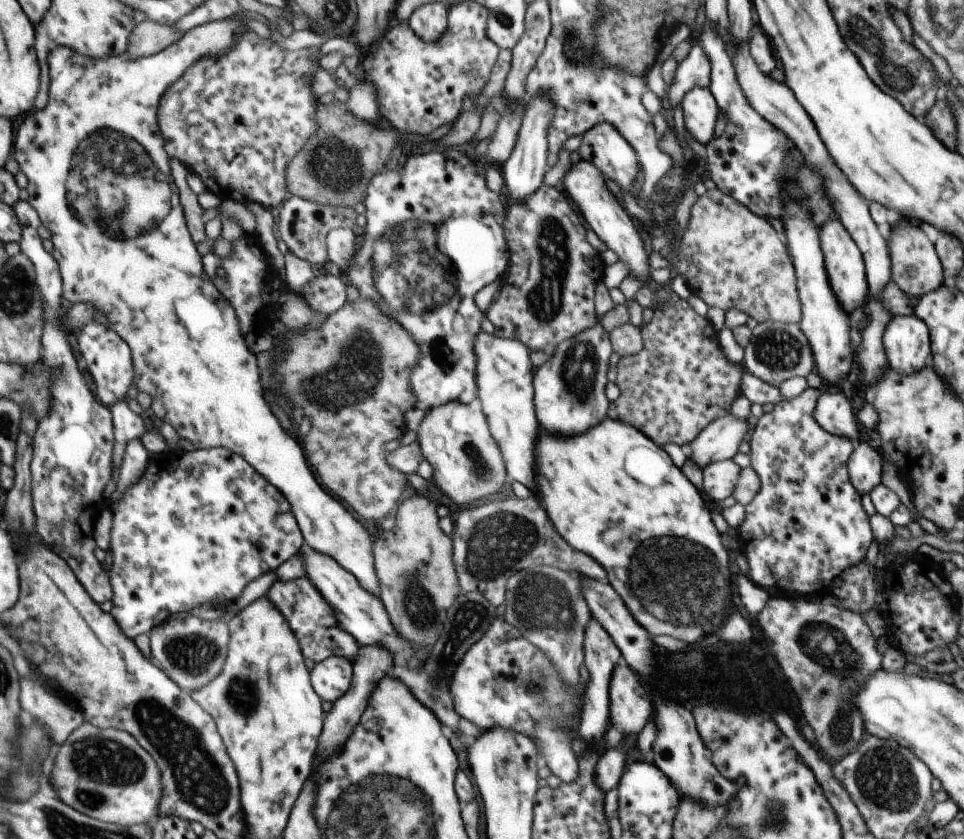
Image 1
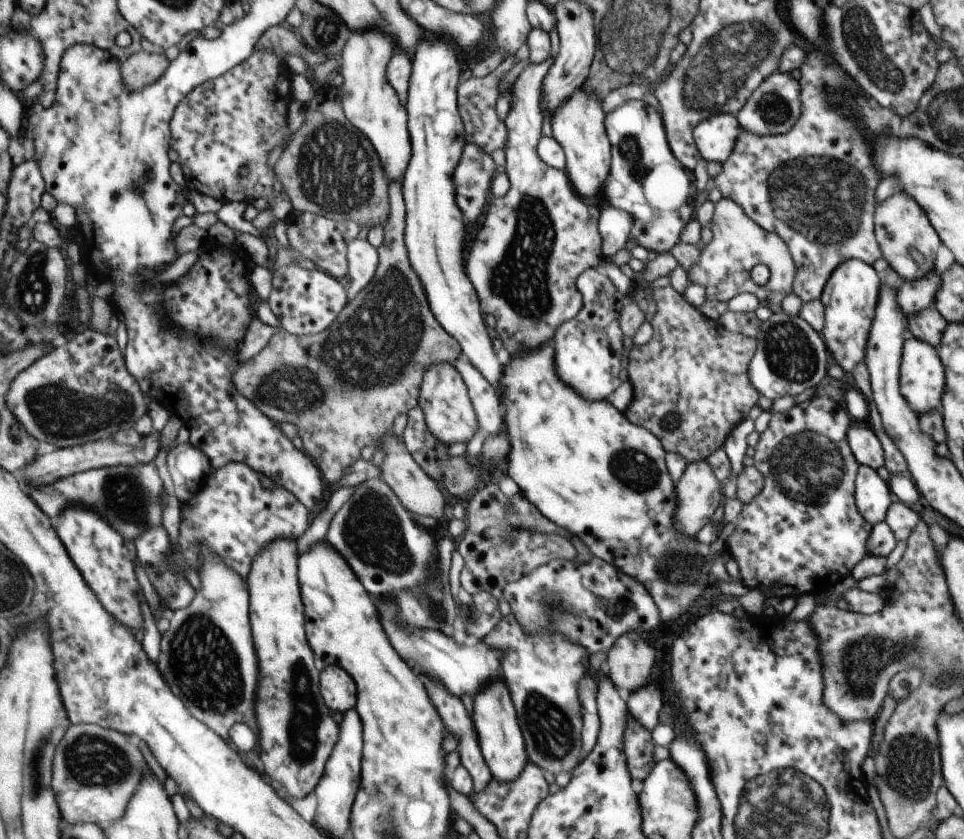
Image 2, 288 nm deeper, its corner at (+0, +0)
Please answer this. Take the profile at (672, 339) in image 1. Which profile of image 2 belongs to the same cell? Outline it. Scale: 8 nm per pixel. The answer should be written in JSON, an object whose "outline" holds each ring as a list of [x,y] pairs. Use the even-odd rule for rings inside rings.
{"outline":[[[671,286],[655,288],[651,292],[651,300],[657,306],[655,316],[649,322],[653,336],[647,344],[633,346],[629,350],[627,378],[633,388],[633,400],[623,414],[627,420],[631,420],[631,424],[653,432],[663,442],[665,452],[677,452],[685,464],[711,458],[715,450],[723,450],[723,442],[727,440],[731,428],[743,418],[749,418],[749,410],[759,400],[759,392],[749,378],[749,366],[751,358],[755,358],[757,342],[755,338],[731,334],[719,322],[705,318],[697,312],[697,308],[687,304],[683,294],[677,294]]]}

